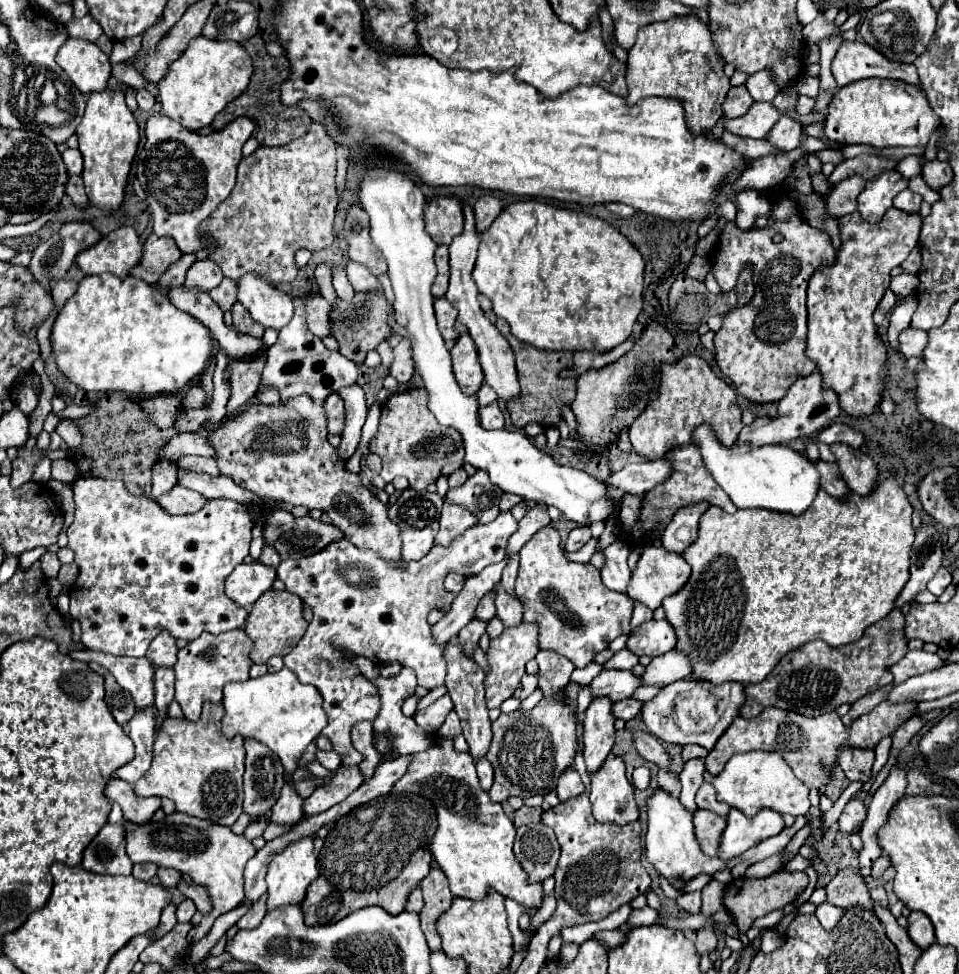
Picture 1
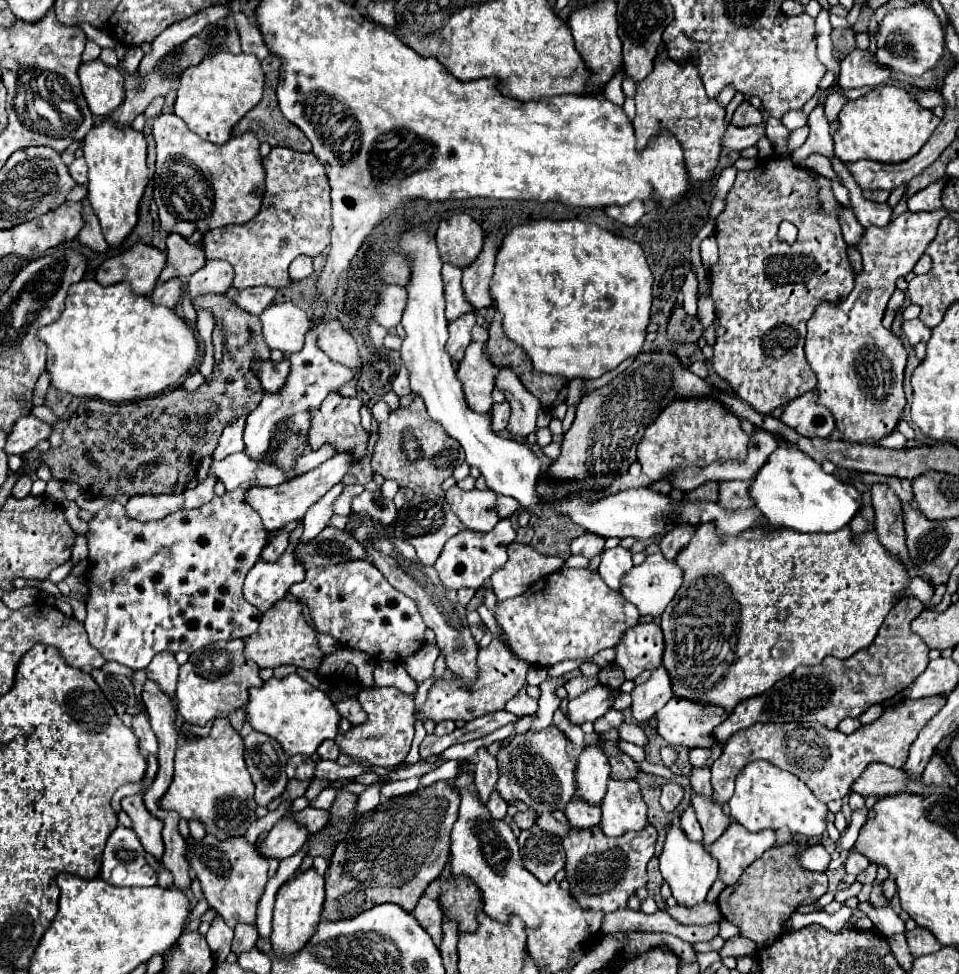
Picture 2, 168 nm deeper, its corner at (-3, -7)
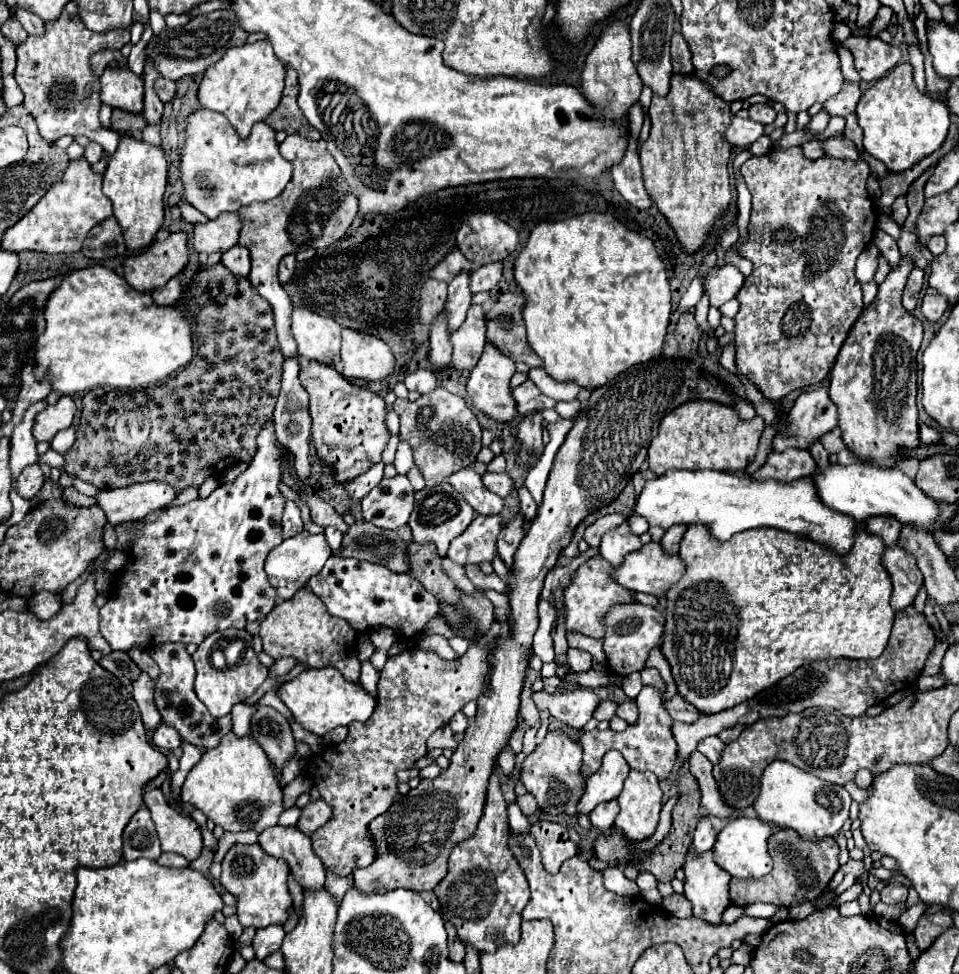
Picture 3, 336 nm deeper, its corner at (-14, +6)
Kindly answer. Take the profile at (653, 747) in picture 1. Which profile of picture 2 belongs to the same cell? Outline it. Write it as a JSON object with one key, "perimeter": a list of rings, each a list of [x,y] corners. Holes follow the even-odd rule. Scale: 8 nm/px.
{"perimeter":[[[622,723],[622,725],[618,727],[618,731],[620,731],[620,739],[632,741],[634,745],[644,747],[644,749],[648,747],[648,737],[646,737],[646,733],[644,733],[642,727],[632,725],[632,723]]]}

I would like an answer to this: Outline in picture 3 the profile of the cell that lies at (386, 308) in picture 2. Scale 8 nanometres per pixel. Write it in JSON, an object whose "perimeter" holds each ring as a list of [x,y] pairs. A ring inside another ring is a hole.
{"perimeter":[[[427,280],[421,290],[421,310],[419,310],[421,322],[429,324],[431,318],[435,318],[443,310],[445,300],[447,300],[447,284],[439,280]]]}

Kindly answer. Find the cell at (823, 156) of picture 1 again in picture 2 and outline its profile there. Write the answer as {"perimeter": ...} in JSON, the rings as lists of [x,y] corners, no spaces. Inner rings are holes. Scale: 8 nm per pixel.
{"perimeter":[[[810,155],[810,157],[806,159],[806,167],[808,167],[808,169],[814,169],[816,173],[820,173],[820,175],[824,175],[824,177],[830,177],[830,175],[832,175],[830,161],[828,161],[828,157],[824,157],[824,155]]]}

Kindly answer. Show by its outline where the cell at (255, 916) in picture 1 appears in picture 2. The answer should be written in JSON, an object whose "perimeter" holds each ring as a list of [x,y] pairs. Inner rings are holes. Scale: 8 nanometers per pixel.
{"perimeter":[[[238,925],[236,933],[234,933],[234,943],[232,943],[232,951],[242,953],[248,951],[256,945],[258,939],[258,931],[254,925]]]}

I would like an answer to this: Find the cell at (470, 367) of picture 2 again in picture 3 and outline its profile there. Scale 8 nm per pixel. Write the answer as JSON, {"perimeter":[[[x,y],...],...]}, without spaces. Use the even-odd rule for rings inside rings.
{"perimeter":[[[487,344],[485,350],[483,350],[481,360],[477,362],[477,366],[473,368],[473,372],[471,372],[469,380],[467,380],[467,392],[469,392],[471,400],[473,400],[475,410],[487,414],[489,418],[493,418],[497,422],[505,422],[505,424],[513,422],[519,416],[519,412],[515,408],[515,400],[511,400],[509,382],[511,382],[513,374],[515,374],[515,362],[511,358],[503,356],[491,344]]]}

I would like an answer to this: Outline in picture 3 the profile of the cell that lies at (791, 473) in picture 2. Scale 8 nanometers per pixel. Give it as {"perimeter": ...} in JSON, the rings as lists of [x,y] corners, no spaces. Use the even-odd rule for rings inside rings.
{"perimeter":[[[829,464],[827,470],[821,474],[813,474],[815,486],[819,490],[819,496],[825,506],[849,514],[855,520],[865,520],[873,516],[891,516],[897,518],[901,524],[913,526],[915,530],[925,530],[933,532],[935,522],[939,520],[939,502],[925,496],[915,482],[905,476],[897,468],[879,468],[873,464],[851,464],[851,466],[841,466],[841,464]]]}

